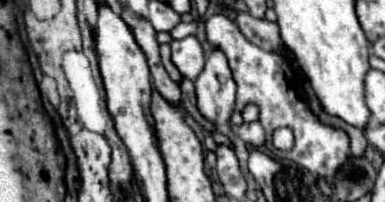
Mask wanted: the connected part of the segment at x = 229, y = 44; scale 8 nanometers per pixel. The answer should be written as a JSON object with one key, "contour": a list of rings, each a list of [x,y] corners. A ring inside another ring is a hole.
{"contour":[[[208,18],[206,34],[208,34],[208,42],[226,54],[234,80],[238,84],[234,110],[242,112],[248,104],[254,104],[260,108],[260,124],[266,130],[266,148],[274,156],[292,160],[304,166],[306,170],[310,170],[312,174],[332,178],[338,172],[338,168],[350,158],[350,138],[344,130],[326,126],[312,114],[310,106],[296,92],[292,64],[282,54],[266,52],[254,46],[252,42],[248,42],[240,32],[240,28],[236,26],[236,22],[230,18]],[[280,126],[286,126],[294,132],[296,144],[290,152],[280,152],[272,146],[272,132]]]}

